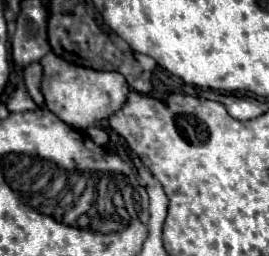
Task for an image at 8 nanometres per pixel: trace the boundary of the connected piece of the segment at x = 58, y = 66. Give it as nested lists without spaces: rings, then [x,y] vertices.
[[[53,51],[41,59],[41,65],[45,71],[41,91],[45,95],[47,109],[77,131],[87,131],[97,121],[109,119],[127,101],[129,85],[121,73],[105,73],[69,65],[67,61],[61,61],[61,57],[57,57]]]

